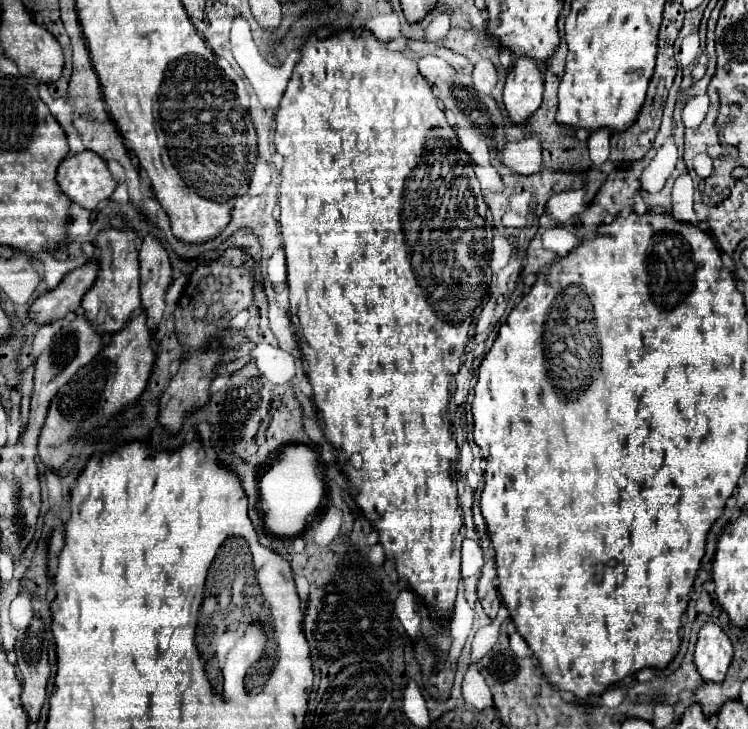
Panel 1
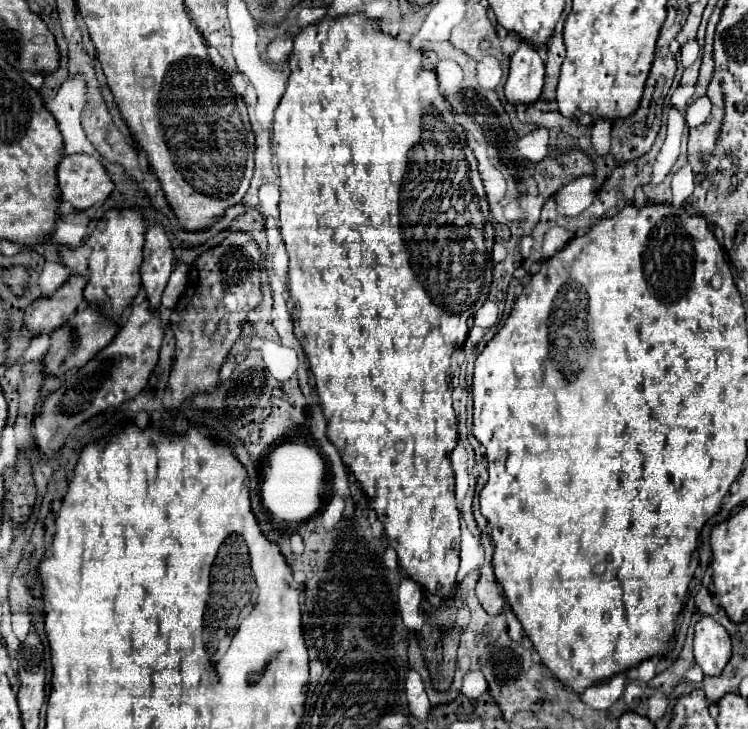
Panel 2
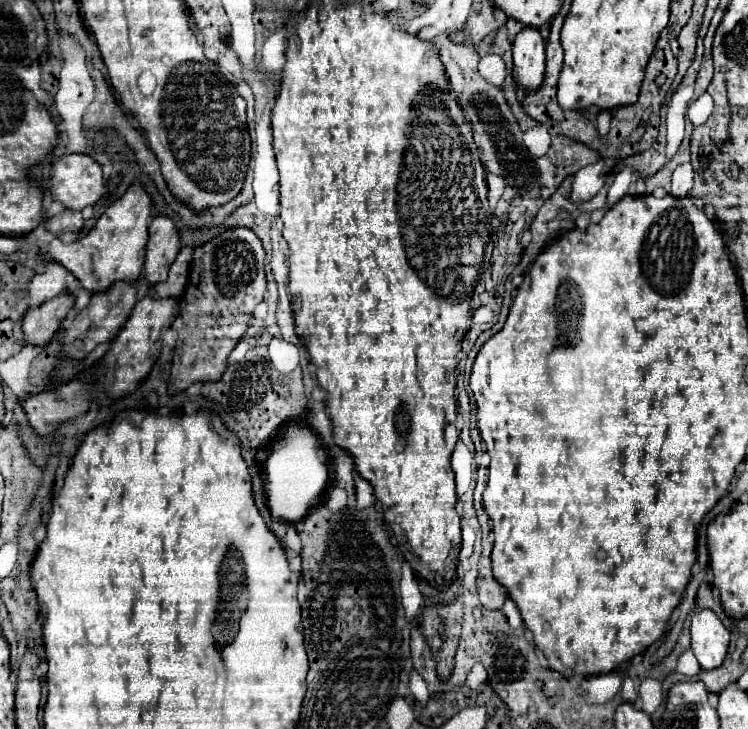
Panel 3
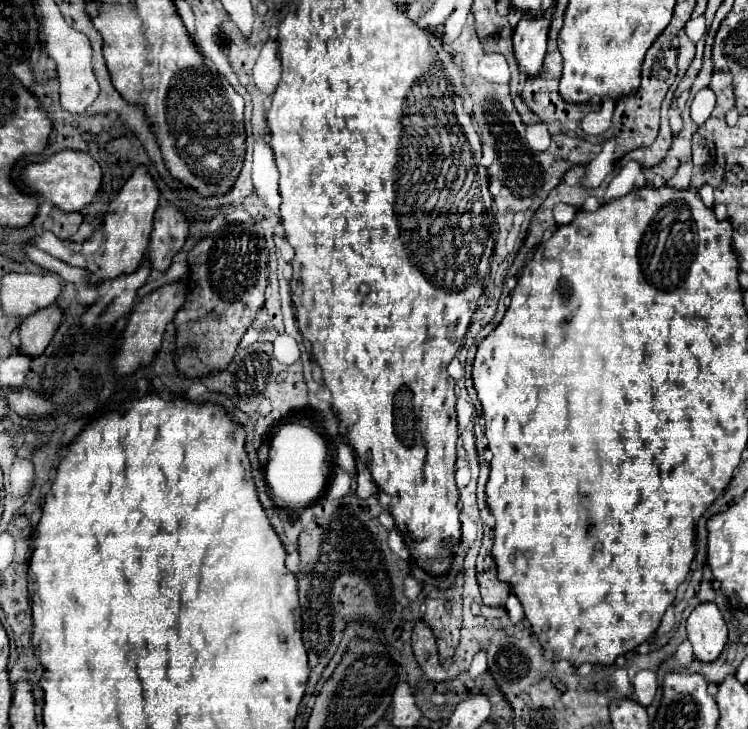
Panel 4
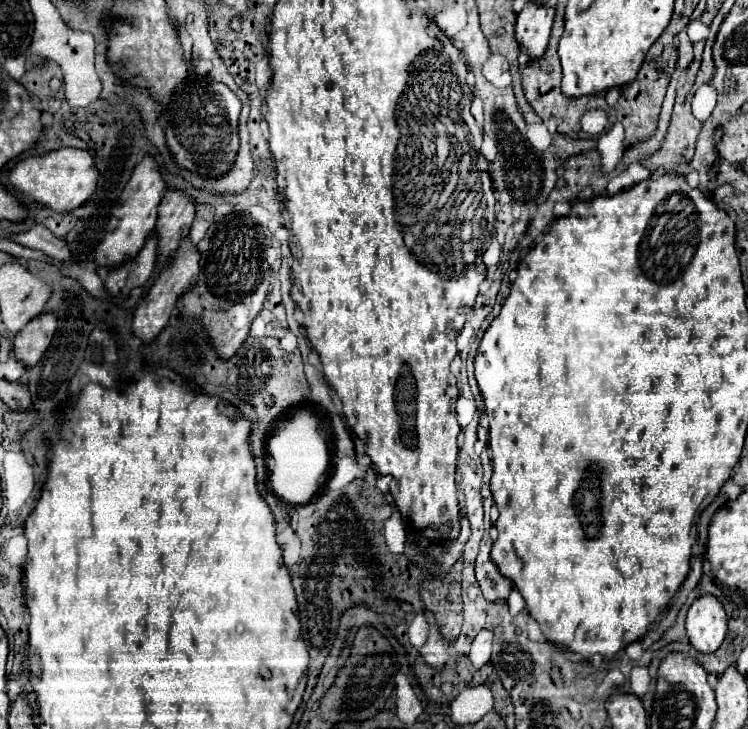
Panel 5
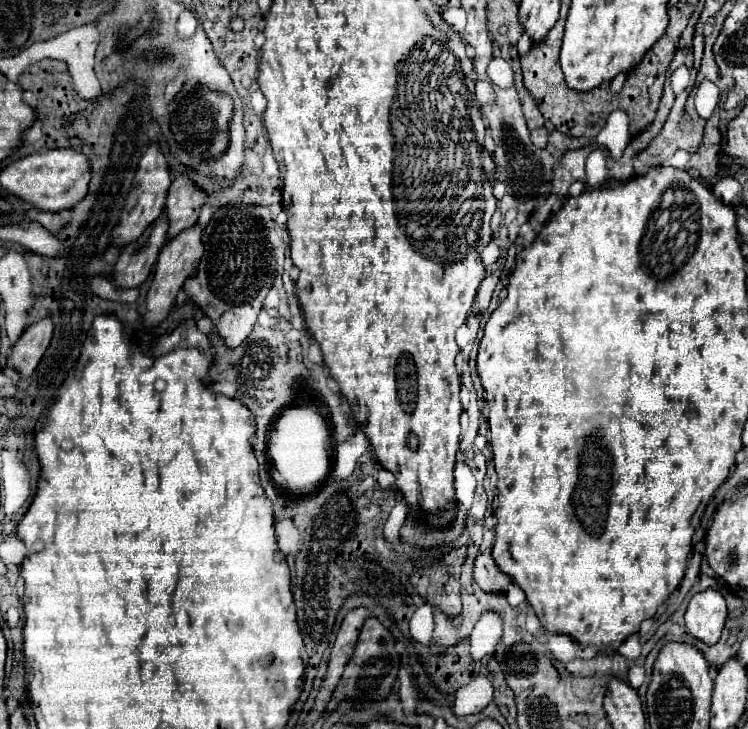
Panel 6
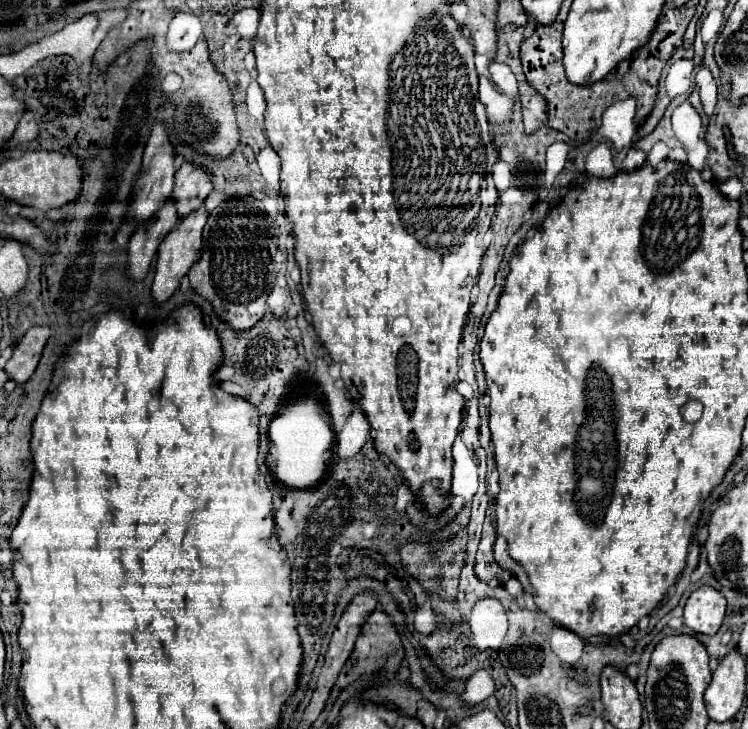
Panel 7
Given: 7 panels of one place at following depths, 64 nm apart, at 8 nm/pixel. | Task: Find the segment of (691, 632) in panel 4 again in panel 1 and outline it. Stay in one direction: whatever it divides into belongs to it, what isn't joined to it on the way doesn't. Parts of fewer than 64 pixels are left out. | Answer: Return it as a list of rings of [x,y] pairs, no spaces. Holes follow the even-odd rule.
[[[708,622],[700,630],[694,662],[704,682],[724,682],[732,662],[732,642],[720,626]]]

